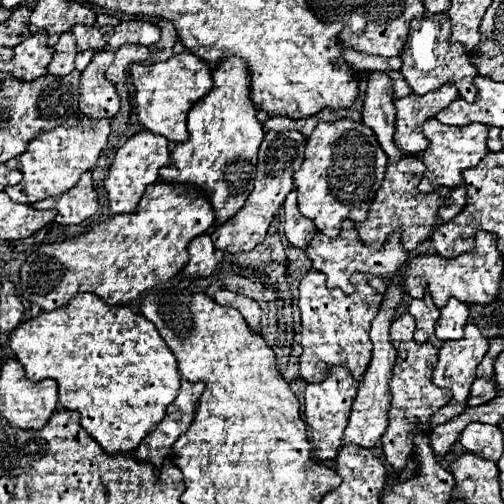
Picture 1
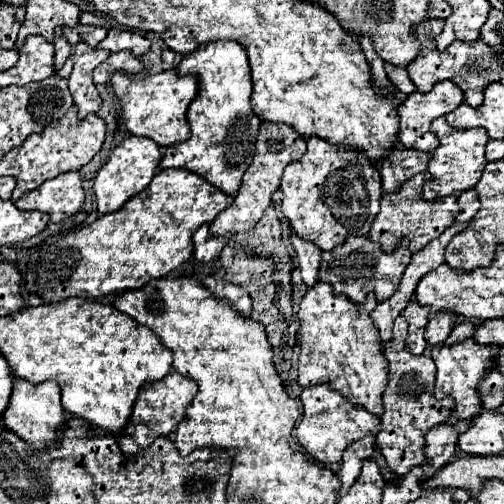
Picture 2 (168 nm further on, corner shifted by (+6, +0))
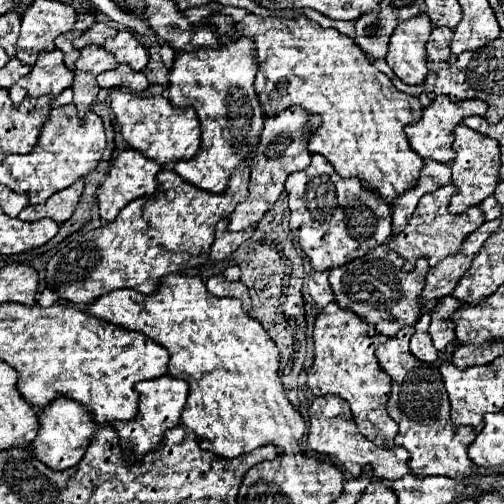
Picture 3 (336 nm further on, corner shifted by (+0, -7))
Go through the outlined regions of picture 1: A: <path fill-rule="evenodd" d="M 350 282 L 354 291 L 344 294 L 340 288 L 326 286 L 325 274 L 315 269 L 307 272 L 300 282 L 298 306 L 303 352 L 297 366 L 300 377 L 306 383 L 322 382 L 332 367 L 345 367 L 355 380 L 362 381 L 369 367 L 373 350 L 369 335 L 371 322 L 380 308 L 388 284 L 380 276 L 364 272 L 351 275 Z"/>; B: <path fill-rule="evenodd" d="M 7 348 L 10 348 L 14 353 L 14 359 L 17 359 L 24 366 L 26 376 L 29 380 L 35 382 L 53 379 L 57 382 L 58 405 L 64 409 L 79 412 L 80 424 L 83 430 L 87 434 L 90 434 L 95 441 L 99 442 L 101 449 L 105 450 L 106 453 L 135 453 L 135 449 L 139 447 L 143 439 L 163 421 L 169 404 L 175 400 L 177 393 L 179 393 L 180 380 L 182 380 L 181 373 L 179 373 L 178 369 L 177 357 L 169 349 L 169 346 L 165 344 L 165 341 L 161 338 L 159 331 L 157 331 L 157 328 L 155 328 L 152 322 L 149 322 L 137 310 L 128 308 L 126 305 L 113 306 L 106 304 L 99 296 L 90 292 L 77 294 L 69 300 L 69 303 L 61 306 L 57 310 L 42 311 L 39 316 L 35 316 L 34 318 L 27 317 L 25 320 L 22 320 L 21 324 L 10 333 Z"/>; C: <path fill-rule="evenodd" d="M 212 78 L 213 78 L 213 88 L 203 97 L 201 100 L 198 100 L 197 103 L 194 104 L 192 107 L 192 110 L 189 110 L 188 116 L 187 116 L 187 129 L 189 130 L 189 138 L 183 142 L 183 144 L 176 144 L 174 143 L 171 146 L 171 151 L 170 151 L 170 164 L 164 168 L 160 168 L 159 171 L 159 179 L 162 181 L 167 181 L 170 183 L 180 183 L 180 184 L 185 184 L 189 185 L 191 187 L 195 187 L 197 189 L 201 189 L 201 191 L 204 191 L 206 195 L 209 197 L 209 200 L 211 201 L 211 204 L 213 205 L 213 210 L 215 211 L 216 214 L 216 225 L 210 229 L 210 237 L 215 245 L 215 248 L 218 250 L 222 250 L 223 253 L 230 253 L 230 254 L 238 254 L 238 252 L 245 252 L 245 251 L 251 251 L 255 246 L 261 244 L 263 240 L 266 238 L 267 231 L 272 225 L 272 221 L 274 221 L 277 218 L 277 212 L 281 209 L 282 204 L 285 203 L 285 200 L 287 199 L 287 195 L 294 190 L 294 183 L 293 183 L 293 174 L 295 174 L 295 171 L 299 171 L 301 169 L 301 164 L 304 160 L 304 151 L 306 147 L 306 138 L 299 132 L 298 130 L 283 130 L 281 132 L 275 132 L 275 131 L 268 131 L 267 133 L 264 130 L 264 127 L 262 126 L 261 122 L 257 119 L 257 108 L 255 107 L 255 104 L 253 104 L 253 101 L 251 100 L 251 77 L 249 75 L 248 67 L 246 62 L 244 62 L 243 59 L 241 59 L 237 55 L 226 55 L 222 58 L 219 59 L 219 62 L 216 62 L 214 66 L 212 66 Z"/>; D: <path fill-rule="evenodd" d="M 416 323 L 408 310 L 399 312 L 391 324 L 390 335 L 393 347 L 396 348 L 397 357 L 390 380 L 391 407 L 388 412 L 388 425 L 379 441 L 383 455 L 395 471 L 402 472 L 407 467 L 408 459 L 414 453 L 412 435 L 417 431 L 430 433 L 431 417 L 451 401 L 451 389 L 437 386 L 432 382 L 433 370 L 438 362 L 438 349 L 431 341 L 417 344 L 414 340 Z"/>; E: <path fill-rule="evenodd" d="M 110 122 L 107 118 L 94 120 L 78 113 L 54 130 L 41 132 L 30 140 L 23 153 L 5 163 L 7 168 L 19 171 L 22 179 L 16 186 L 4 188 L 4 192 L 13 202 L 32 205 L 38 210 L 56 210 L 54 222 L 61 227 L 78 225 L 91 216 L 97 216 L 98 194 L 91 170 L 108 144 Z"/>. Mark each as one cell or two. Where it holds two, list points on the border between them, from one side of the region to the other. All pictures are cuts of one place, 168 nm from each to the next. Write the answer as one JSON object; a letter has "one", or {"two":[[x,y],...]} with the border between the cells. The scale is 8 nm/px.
{"A":"one","B":"one","C":{"two":[[265,132],[257,151],[251,191],[242,206],[233,215],[224,221],[216,223]]},"D":"one","E":{"two":[[90,171],[85,171],[69,189],[58,196],[37,200],[32,205]]}}

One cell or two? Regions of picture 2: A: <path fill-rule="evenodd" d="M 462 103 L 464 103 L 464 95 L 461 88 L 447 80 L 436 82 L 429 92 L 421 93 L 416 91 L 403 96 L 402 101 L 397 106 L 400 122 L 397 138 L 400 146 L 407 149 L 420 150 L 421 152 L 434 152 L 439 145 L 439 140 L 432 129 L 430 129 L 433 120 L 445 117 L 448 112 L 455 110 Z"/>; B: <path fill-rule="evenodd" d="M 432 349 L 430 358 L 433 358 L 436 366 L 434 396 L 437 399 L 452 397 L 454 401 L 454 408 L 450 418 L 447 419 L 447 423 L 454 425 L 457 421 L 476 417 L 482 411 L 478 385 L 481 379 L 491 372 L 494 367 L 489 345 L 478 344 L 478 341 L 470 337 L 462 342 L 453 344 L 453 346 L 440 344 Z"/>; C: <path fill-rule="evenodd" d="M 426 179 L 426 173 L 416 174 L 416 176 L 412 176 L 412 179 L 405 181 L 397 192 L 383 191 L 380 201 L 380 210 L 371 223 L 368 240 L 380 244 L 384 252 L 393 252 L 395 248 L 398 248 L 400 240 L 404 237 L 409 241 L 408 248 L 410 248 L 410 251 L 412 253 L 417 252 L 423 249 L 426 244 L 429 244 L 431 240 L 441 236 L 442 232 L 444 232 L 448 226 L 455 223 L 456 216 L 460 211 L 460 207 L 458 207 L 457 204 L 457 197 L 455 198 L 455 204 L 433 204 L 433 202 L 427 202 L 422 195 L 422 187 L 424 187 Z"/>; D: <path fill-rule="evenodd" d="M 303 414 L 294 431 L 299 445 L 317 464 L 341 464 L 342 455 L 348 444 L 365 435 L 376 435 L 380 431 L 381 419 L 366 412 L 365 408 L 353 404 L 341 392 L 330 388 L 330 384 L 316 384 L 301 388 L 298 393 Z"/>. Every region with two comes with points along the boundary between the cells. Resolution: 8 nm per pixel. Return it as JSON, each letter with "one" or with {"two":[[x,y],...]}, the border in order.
{"A":"one","B":"one","C":"one","D":"one"}

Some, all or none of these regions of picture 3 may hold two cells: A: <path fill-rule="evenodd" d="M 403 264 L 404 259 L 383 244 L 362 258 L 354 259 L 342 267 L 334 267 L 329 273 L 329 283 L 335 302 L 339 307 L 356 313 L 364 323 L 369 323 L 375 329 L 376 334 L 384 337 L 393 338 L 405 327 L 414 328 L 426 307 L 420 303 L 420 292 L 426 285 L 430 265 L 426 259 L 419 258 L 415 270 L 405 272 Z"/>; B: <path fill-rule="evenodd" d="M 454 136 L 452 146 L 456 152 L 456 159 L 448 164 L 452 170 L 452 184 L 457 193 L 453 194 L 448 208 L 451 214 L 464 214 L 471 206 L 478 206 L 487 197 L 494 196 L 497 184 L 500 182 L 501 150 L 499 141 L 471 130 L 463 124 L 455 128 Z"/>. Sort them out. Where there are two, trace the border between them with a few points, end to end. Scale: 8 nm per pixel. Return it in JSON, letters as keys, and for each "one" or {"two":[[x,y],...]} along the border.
{"A":"one","B":"one"}

